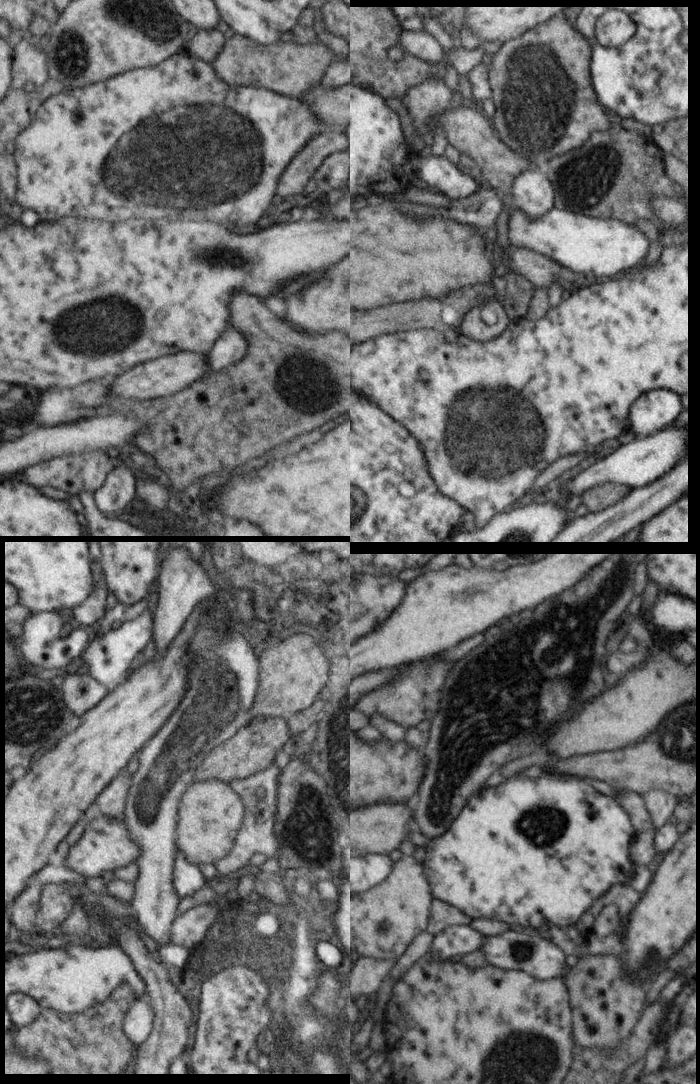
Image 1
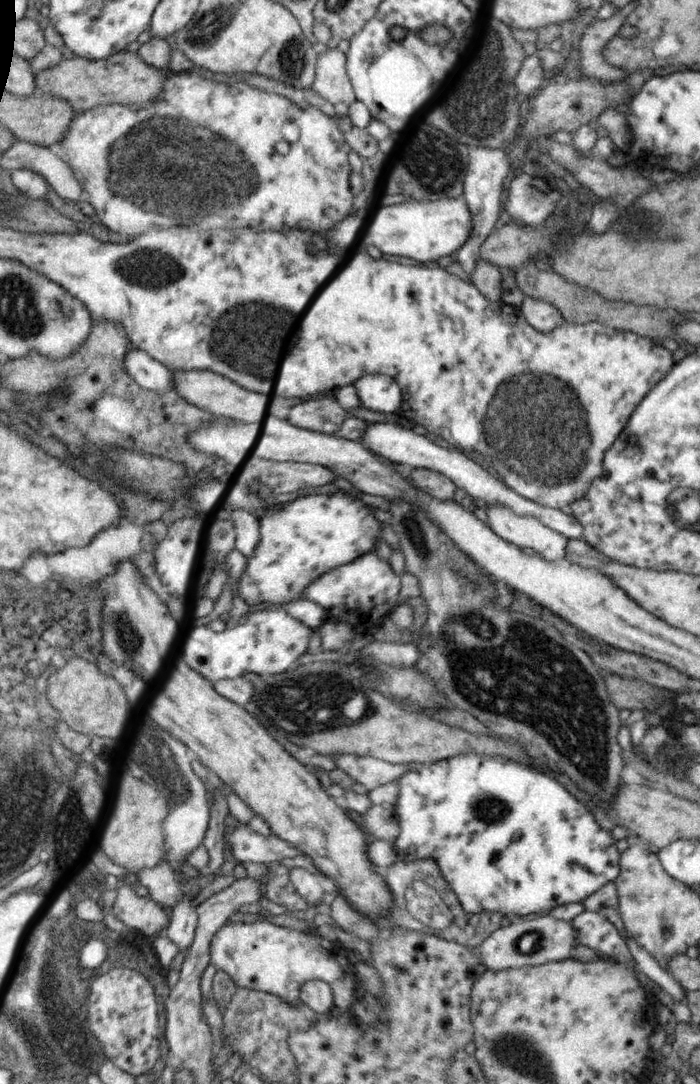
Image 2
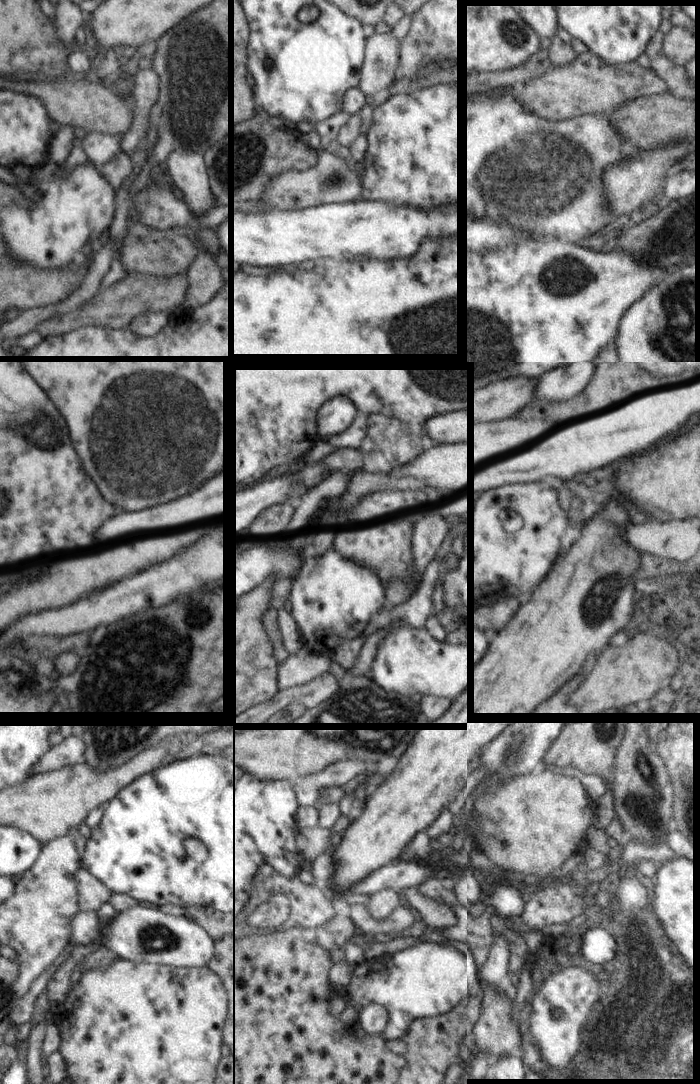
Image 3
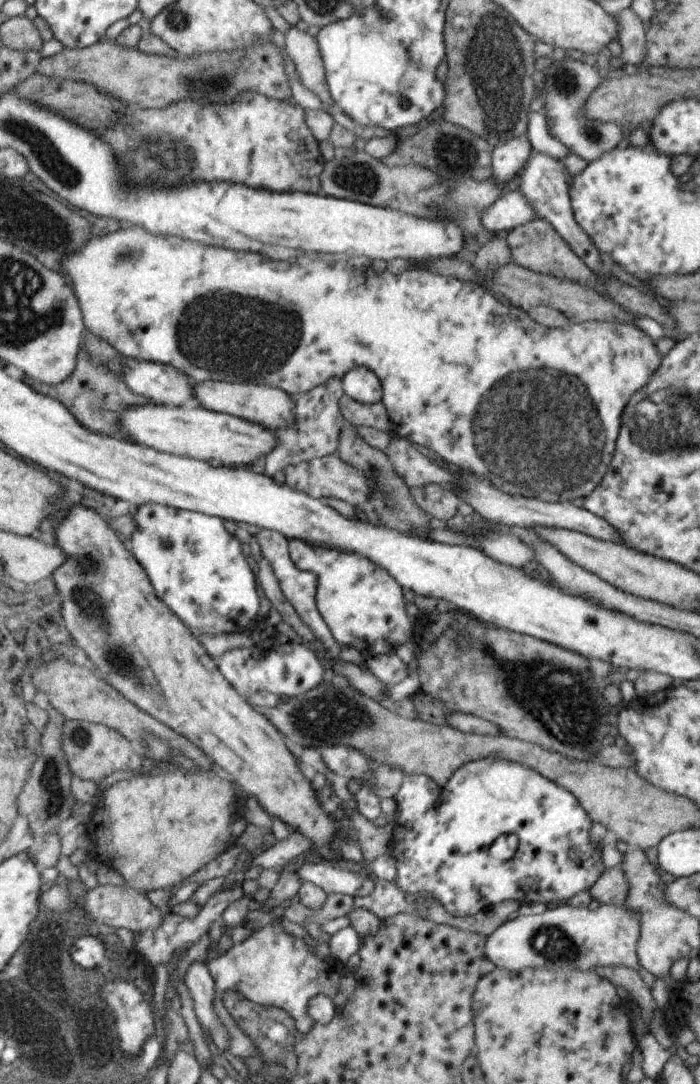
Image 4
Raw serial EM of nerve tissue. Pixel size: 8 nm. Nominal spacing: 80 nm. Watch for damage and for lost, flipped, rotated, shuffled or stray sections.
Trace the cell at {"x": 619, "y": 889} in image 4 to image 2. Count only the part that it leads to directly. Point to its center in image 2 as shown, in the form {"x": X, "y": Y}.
{"x": 604, "y": 902}

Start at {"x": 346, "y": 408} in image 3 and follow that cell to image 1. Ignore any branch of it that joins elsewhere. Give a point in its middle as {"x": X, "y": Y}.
{"x": 654, "y": 410}

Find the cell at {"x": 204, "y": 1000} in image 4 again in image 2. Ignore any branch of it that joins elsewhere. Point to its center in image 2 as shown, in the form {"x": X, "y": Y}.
{"x": 181, "y": 930}

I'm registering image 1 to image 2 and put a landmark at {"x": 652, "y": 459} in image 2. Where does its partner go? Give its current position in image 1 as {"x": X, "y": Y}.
{"x": 372, "y": 455}

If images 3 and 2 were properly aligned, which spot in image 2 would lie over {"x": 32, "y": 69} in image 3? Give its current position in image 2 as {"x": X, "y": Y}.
{"x": 655, "y": 56}

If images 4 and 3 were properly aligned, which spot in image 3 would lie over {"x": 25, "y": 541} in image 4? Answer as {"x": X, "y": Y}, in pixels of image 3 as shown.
{"x": 678, "y": 522}

